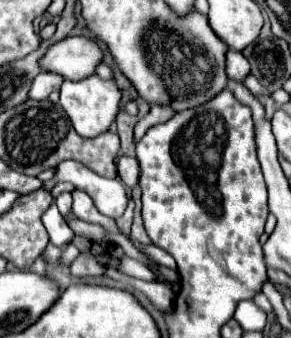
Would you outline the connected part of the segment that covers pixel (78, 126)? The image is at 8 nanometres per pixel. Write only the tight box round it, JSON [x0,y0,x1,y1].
[60,75,122,137]

